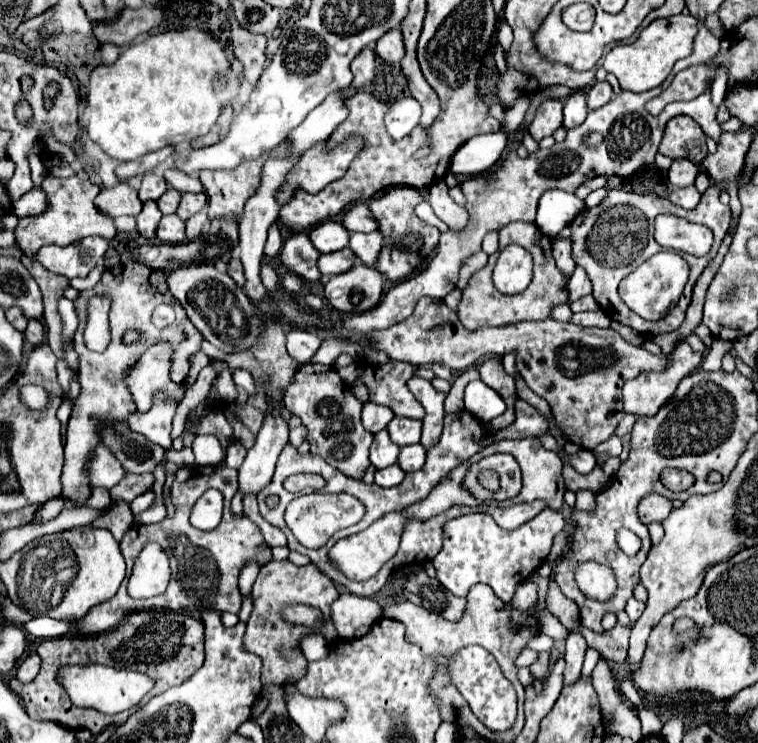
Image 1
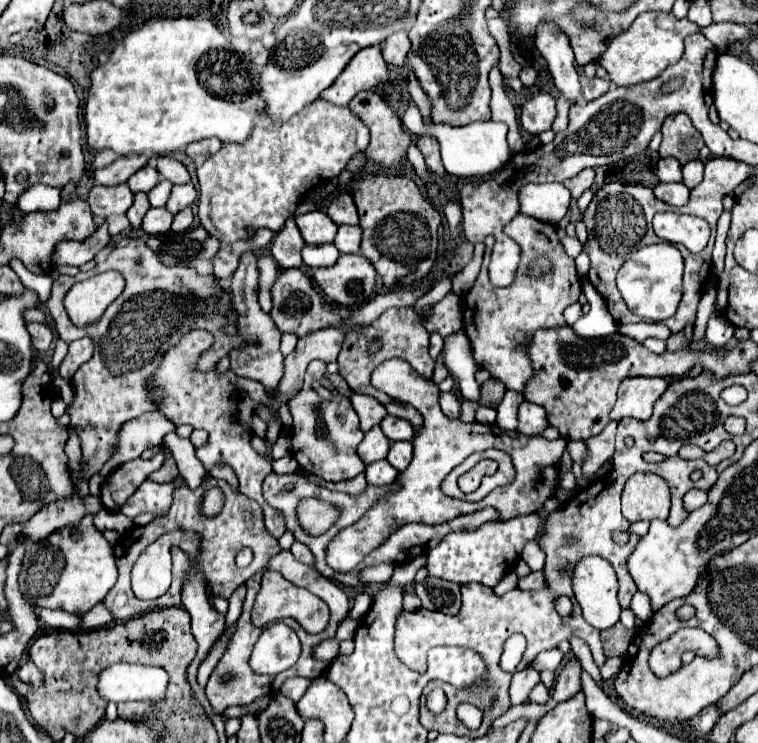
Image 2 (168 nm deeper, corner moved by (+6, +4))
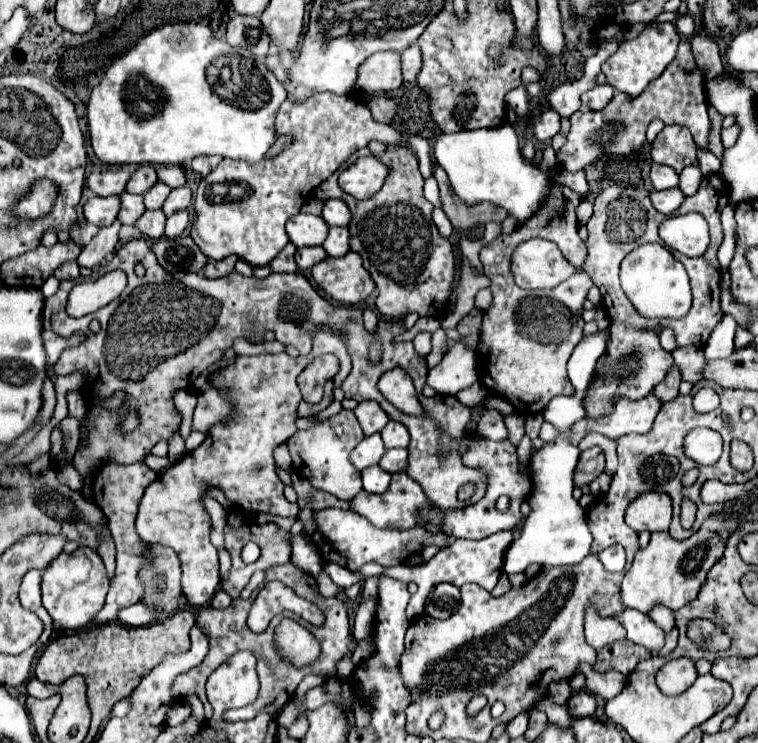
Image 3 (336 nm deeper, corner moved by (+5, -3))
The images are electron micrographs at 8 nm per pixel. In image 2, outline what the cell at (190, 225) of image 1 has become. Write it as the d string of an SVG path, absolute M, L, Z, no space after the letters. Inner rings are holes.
M190 207L182 209L180 213L176 213L176 215L174 215L174 221L172 221L172 231L174 231L174 233L188 231L188 229L190 229L190 225L192 225L192 219L194 219L192 209L190 209Z

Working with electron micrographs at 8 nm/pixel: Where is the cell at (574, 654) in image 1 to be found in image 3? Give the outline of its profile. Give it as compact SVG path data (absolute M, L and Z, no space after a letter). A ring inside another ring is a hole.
M579 692L579 694L573 694L567 702L567 708L569 708L569 714L573 718L583 718L583 716L591 716L595 712L595 696L593 694L585 694L585 692Z

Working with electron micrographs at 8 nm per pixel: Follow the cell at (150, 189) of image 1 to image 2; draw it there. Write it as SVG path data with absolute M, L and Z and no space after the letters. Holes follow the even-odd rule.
M148 163L128 179L128 187L132 189L132 193L138 193L138 191L148 193L158 181L160 181L160 173Z

